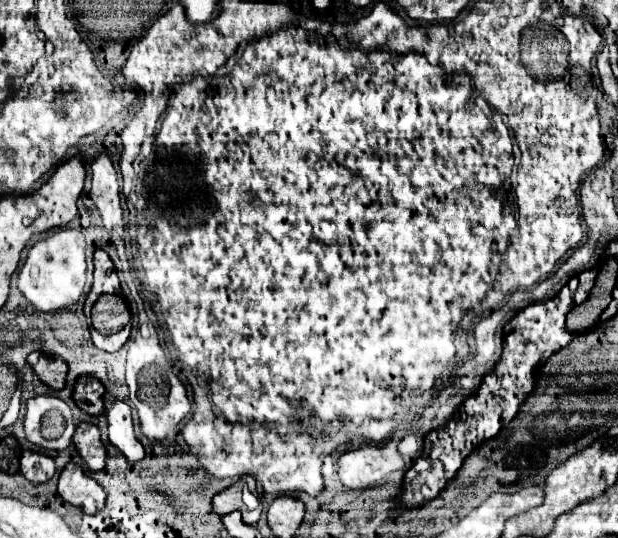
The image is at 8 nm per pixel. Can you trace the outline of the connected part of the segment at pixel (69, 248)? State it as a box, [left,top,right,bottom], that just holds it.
[18,230,86,312]

